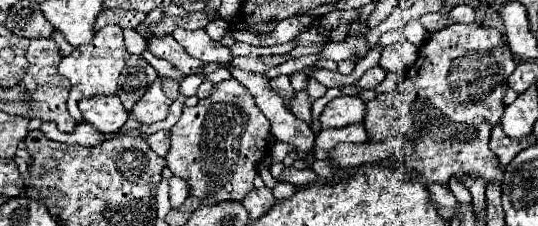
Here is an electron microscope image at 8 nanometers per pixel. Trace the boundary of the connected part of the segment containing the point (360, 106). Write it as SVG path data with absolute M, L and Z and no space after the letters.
M336 97L324 107L320 123L322 129L328 127L338 129L352 123L360 123L364 119L364 113L366 113L366 103L360 97Z

